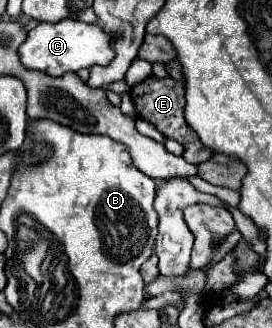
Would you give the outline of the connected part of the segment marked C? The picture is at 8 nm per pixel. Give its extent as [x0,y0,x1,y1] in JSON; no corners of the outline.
[18,18,114,78]

